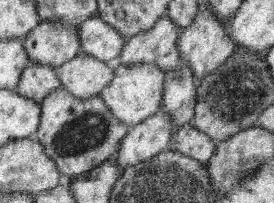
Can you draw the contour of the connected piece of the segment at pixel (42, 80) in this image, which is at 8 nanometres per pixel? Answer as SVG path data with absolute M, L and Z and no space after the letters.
M32 64L24 69L17 91L20 92L20 96L32 98L41 105L48 95L62 86L63 81L60 80L56 67L50 64Z

